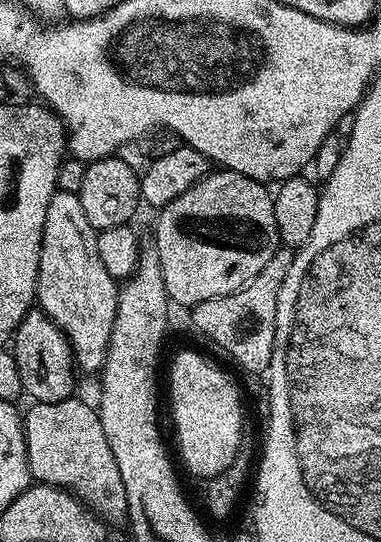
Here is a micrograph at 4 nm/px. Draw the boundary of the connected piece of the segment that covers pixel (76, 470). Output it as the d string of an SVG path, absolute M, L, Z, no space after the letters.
M71 396L60 403L40 403L33 401L23 415L24 439L26 440L26 456L33 479L45 486L60 486L69 490L80 499L88 509L96 513L96 517L105 523L124 522L128 513L126 504L126 488L122 488L122 476L118 473L118 463L114 461L114 452L110 452L110 443L106 440L106 432L102 432L102 420L99 409L78 396Z

